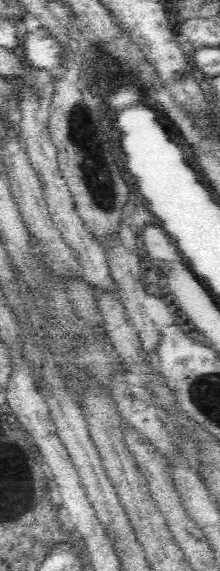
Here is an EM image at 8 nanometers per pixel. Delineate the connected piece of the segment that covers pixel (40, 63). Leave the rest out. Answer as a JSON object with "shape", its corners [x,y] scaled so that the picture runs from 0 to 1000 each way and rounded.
{"shape":[[[186,49],[118,58],[82,93],[100,98],[109,110],[155,124],[205,123],[218,131],[268,124],[277,86],[241,65],[200,58]]]}

